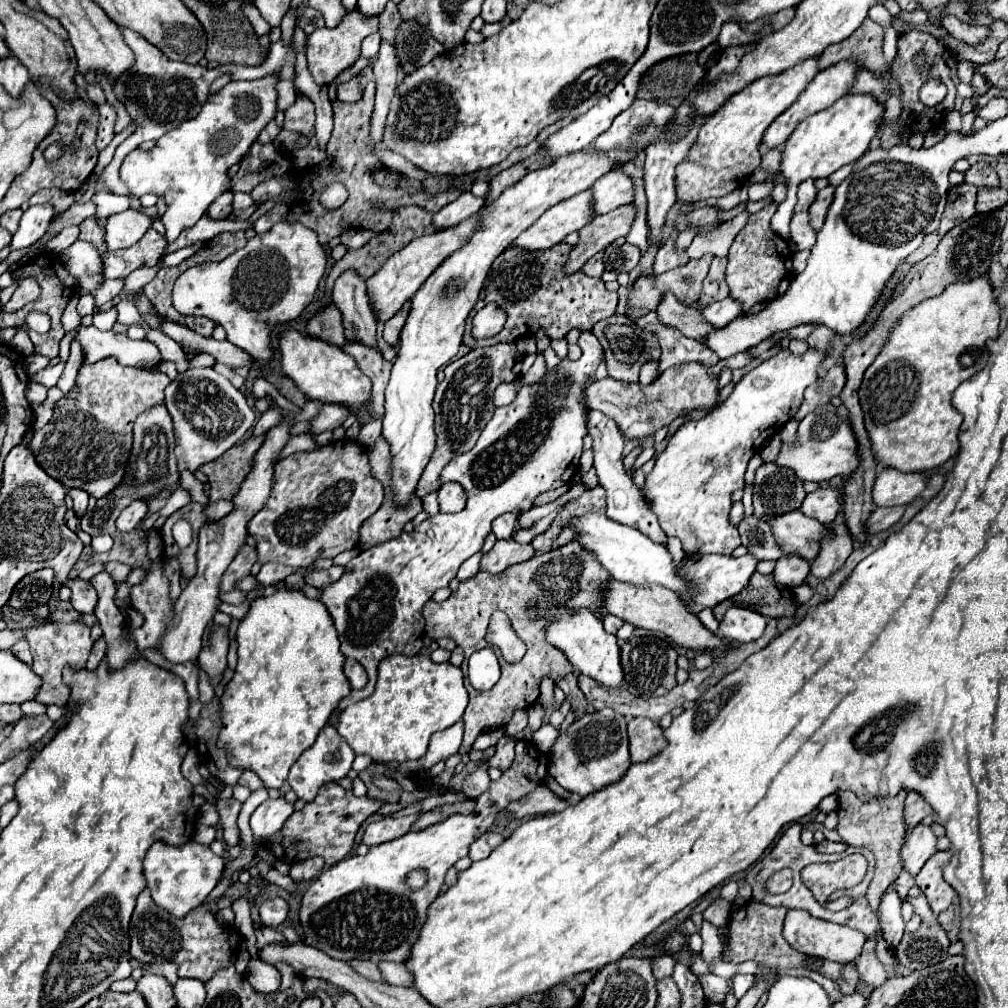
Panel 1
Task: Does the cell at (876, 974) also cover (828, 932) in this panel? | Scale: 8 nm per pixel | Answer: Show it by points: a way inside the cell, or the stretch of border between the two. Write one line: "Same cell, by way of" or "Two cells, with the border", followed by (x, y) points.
Two cells, with the border (856, 962), (856, 959), (859, 959), (860, 955), (862, 954), (862, 949), (867, 938)

